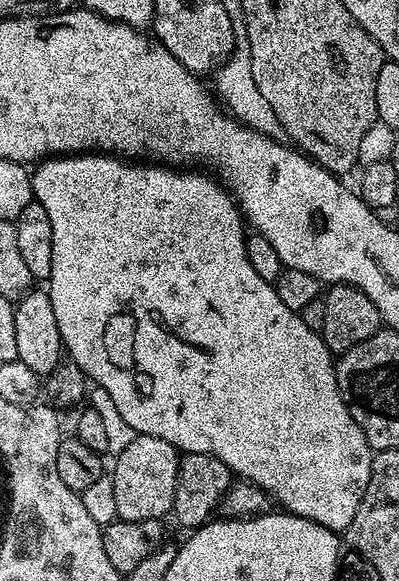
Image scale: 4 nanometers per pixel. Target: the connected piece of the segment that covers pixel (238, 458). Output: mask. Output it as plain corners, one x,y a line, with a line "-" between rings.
82,153
80,155
50,157
36,168
36,170
38,169
37,172
35,170
32,172
33,194
36,202
41,203
43,209
47,209
47,218
51,221
51,241
53,244
51,245
51,273
47,280
47,290
51,297
51,309
55,309
55,321
59,321
59,333
61,334
61,341
68,358
75,365
79,365
79,369
85,374
86,380
93,382
94,379
97,382
96,386
100,390
105,391
107,397
111,397
111,401
115,401
115,409
119,409
119,414
122,415
123,421
127,421
127,425
131,425
131,429
137,435
154,435
163,441
167,441
172,447
178,448
182,452
208,455
218,459
224,467
229,468
234,476
240,477
242,480
249,480
254,485
261,487
265,492
268,492
275,500
276,506
278,503
281,506
278,508
284,509
288,514
298,515
307,521
315,521
327,529
343,533
351,525
351,521
355,521
355,512
359,509
359,501
363,501
363,493
367,493
367,481
371,481
371,469
373,468
375,452
369,446
367,437
363,437
363,429
359,429
355,417
351,417
349,406
343,401
341,391
337,387
337,369
334,352
329,350
328,345
323,342
318,332
311,330
301,320
298,312
287,309
287,305
283,305
283,301
279,301
276,286
270,280
259,277
259,273
255,273
255,269
251,269
251,261
247,261
247,253
245,252
247,227
243,222
243,216
237,204
234,203
233,196
212,174
180,175
177,172
180,170
170,169
165,165
141,166
145,165
130,165
124,158
114,157
108,153

